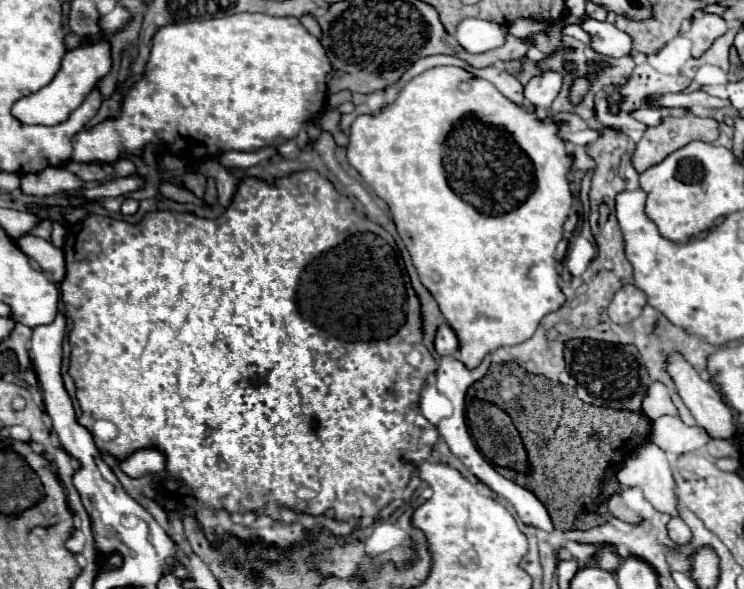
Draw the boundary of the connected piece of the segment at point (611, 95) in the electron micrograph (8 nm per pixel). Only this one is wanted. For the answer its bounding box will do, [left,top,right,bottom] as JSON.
[603,85,623,115]

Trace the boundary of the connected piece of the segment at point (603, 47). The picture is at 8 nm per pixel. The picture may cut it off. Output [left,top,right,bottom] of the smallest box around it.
[581,19,631,57]

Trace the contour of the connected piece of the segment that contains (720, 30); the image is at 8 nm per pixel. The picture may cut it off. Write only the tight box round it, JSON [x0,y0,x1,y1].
[687,13,727,57]

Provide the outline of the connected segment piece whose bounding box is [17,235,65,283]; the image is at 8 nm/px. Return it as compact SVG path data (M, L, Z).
M23 235L17 241L19 241L21 251L27 257L33 257L41 265L41 269L45 273L49 273L49 277L55 283L63 281L63 277L65 277L65 257L63 257L63 251L59 247L51 245L45 239L33 237L33 235Z

